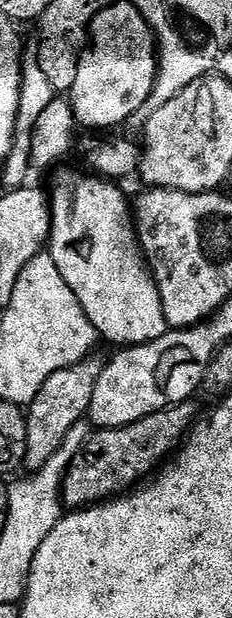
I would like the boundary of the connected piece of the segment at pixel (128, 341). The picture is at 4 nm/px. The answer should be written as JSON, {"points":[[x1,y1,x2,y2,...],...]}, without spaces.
{"points":[[65,167,53,179,53,195,48,196,49,201,49,241,47,244,47,255,55,261,55,269,59,269,59,273,63,273,63,281,67,281,67,285,71,289,71,293,75,293,75,297,79,301,79,305,83,305,83,313,87,313,87,321,91,321,91,325,96,329,98,336,102,340,106,339,109,343,118,343,118,348,136,347,138,343,149,343,152,339,163,337,167,330,165,322,165,314,163,313,163,305,159,297,159,289,153,276,149,273,149,265,145,262,144,255,141,254,141,243,137,239,137,229,135,226,135,215,131,210,131,203,125,200,125,195,120,191,116,182,110,181,96,173,88,173,84,175,81,171,72,171,71,168]]}

